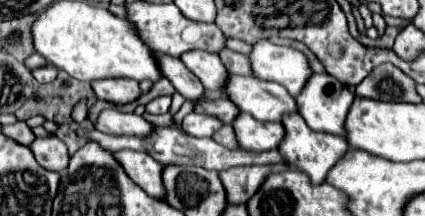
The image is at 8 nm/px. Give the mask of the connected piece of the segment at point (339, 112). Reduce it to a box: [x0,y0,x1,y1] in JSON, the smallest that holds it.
[295,74,355,136]

